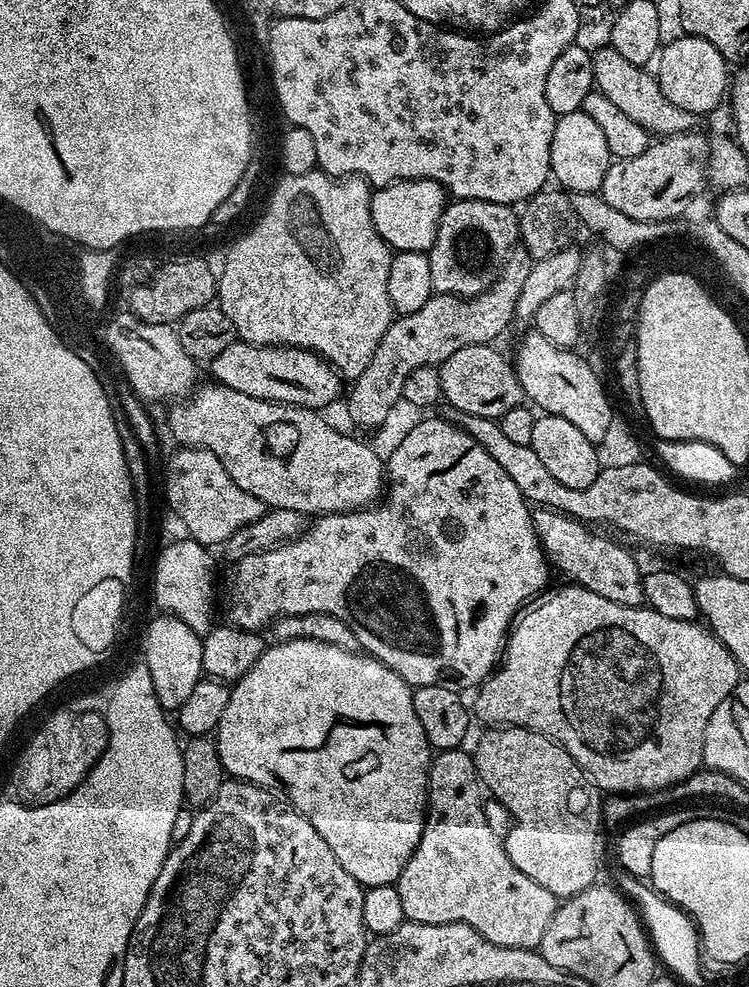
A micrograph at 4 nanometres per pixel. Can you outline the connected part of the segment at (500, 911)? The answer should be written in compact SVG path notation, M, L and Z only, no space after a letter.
M463 747L437 751L428 767L428 806L422 838L395 882L398 898L402 898L405 921L414 924L465 924L478 930L482 938L494 942L494 946L539 949L542 934L546 934L546 926L550 926L550 918L554 918L556 913L558 897L538 886L534 878L526 878L526 874L510 862L503 839L499 835L496 837L484 813L485 793L476 773L473 753L464 751Z

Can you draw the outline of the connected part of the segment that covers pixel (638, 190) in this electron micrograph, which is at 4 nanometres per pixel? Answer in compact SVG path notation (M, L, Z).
M700 130L653 139L648 148L642 150L642 154L638 154L638 158L613 159L612 165L606 170L606 178L599 193L604 201L614 206L614 210L622 210L622 214L630 214L630 218L675 221L676 216L682 215L691 206L692 199L703 190L704 184L706 188L709 155L709 137L704 137Z

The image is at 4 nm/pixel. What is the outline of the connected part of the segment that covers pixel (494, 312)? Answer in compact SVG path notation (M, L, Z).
M523 246L510 250L504 259L500 275L485 292L477 296L445 296L433 294L414 314L397 315L382 334L382 342L374 349L368 368L355 377L352 389L347 389L348 416L360 428L376 428L392 412L392 407L402 400L402 382L406 374L418 370L418 366L439 366L450 354L462 350L462 346L492 344L503 334L508 323L513 323L518 294L530 275L534 258Z

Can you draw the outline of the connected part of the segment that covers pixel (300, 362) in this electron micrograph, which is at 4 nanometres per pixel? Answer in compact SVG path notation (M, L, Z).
M237 342L226 346L218 358L210 362L211 379L230 390L250 394L250 398L276 400L279 404L297 404L303 408L324 410L327 404L341 399L342 377L327 360L305 348L282 348L270 344Z

